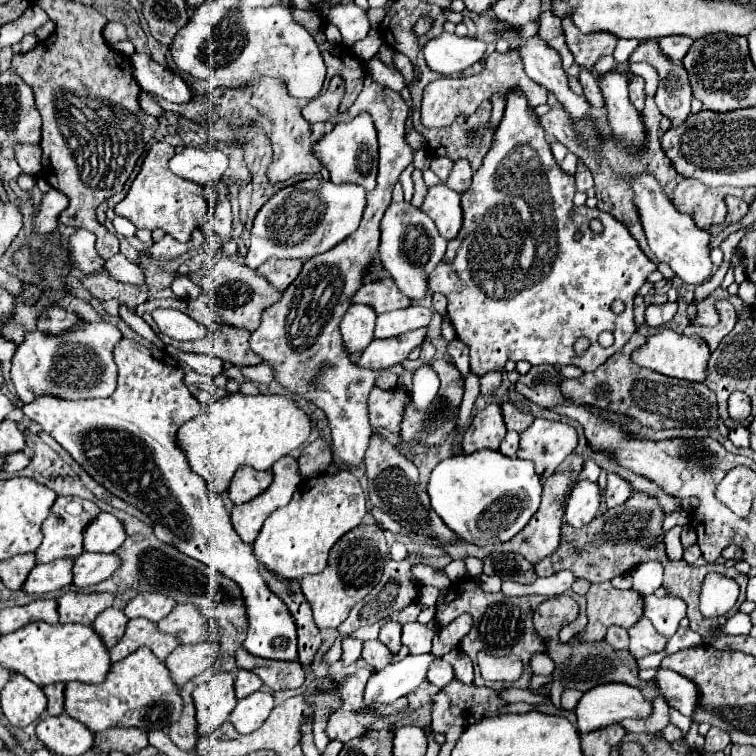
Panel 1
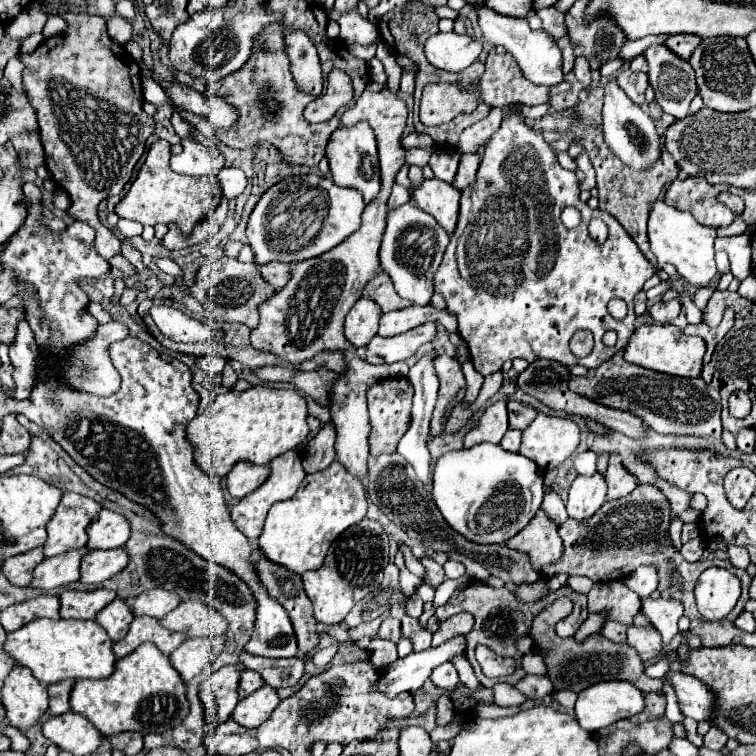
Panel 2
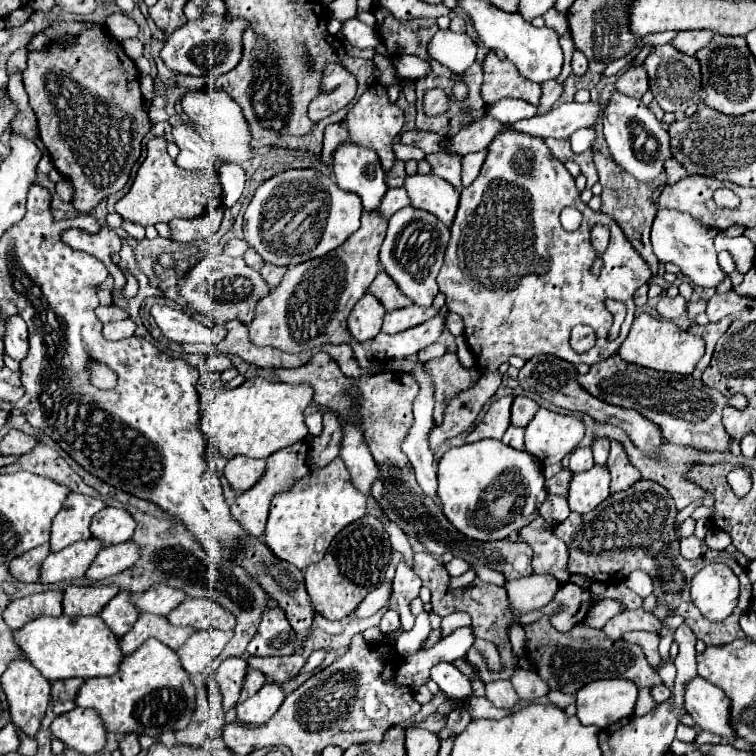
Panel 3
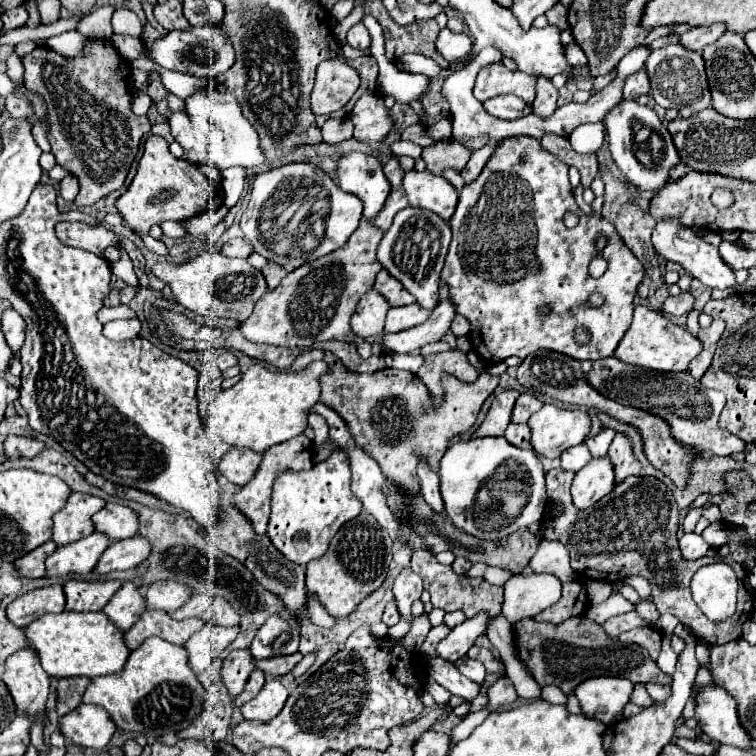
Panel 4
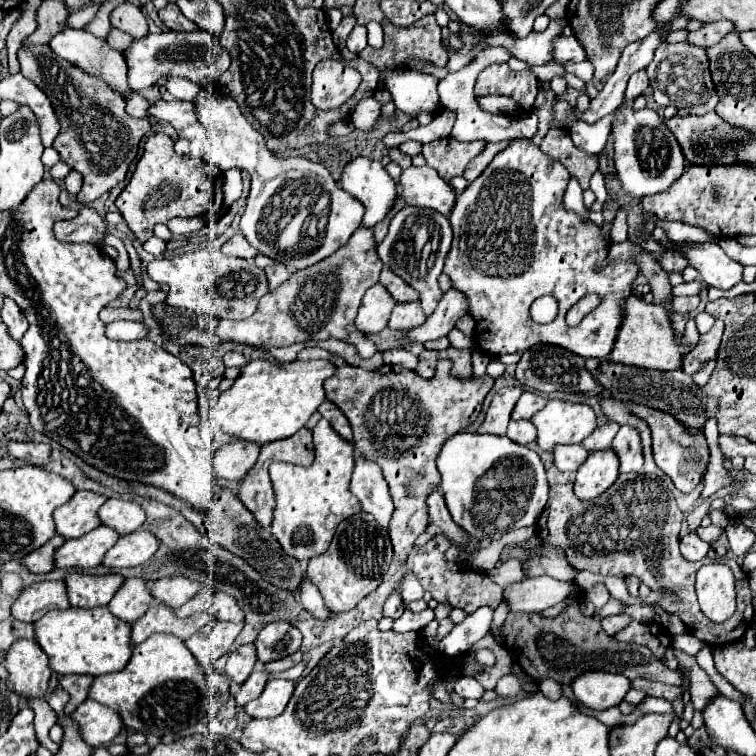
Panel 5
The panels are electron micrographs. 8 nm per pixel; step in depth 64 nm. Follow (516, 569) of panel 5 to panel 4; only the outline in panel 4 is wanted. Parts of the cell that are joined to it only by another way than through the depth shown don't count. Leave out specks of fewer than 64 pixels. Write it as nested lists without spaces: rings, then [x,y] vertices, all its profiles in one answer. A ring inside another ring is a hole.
[[[488,568],[486,572],[484,572],[484,578],[490,582],[490,584],[498,584],[498,586],[502,586],[506,580],[510,580],[512,578],[512,574],[508,574],[508,570],[502,570],[502,568]]]

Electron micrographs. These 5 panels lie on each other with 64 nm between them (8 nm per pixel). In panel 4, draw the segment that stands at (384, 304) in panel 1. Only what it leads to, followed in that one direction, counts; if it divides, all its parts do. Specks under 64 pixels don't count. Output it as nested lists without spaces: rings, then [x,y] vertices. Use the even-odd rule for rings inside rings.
[[[384,268],[376,276],[374,288],[384,294],[384,298],[390,302],[390,306],[406,306],[406,304],[412,304],[416,300],[408,290],[404,290],[404,286],[400,284],[400,280],[392,278],[388,274],[388,270],[384,270]]]

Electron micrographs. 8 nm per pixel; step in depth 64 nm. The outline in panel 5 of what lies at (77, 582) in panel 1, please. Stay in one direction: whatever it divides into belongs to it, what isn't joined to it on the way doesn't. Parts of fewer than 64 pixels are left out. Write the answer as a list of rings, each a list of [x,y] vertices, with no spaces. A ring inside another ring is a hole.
[[[140,528],[132,534],[120,536],[120,540],[114,544],[112,552],[106,554],[102,564],[108,568],[138,566],[150,560],[156,554],[158,546],[160,546],[160,540],[152,532]]]

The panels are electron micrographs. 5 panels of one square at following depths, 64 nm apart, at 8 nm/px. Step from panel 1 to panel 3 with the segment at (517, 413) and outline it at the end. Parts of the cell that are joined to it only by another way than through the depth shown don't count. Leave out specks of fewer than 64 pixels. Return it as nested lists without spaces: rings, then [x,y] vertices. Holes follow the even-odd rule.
[[[516,396],[514,398],[514,404],[511,407],[511,424],[514,426],[526,426],[532,416],[538,412],[538,402],[532,400],[532,398],[526,398],[526,396]]]

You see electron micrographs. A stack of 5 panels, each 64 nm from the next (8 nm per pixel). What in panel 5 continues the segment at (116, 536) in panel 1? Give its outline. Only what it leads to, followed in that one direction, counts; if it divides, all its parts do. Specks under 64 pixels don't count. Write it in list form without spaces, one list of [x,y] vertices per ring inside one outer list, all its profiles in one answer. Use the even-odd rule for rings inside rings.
[[[110,498],[100,508],[100,520],[102,520],[102,524],[116,528],[118,534],[130,534],[144,524],[146,512],[134,500]]]

